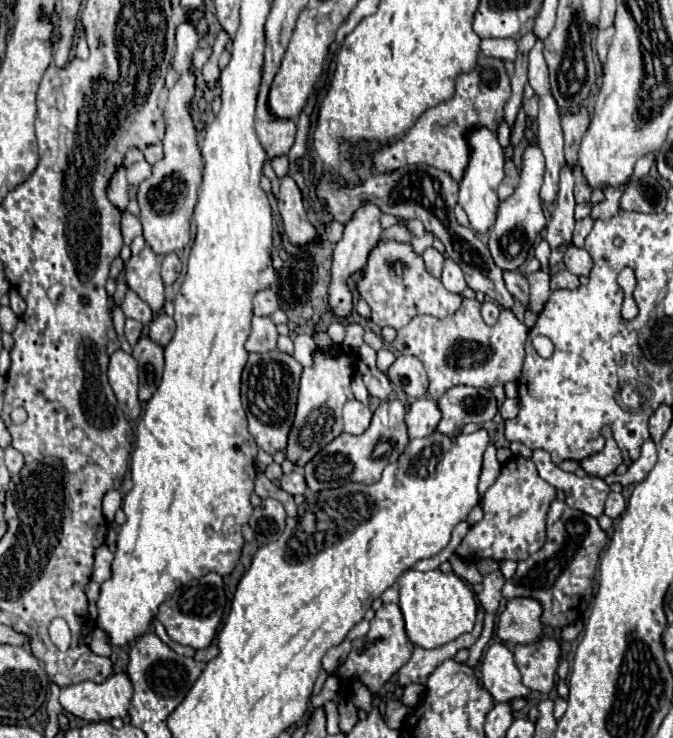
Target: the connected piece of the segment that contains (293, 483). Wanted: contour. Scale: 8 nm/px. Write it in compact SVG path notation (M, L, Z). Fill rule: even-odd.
M294 470L290 474L284 474L280 478L280 488L286 490L288 494L304 494L306 492L306 482L304 482L304 476L302 472Z

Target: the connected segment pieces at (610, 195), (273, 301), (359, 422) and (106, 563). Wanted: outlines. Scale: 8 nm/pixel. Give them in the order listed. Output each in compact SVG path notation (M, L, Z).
M626 184L622 186L616 186L616 188L606 188L604 190L604 200L598 202L594 208L592 208L592 218L598 220L598 218L612 218L618 214L620 210L620 198L626 190Z
M270 288L260 290L254 296L254 314L256 316L270 316L276 308L278 308L278 298Z
M348 400L342 414L344 414L344 432L348 434L362 434L372 420L372 410L358 400Z
M102 544L100 548L96 548L94 552L94 574L92 580L96 580L98 584L102 584L104 580L110 578L110 562L112 562L112 552Z

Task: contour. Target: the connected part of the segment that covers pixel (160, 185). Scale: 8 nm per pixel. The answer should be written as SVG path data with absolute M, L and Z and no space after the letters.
M204 8L192 10L188 18L176 28L176 52L172 58L172 70L178 74L176 84L168 90L166 104L162 106L162 116L166 122L166 136L164 136L164 158L152 166L150 178L142 180L136 190L138 206L140 206L140 220L144 226L146 244L160 256L170 252L182 252L190 242L190 220L196 206L196 194L202 182L202 152L196 140L196 128L192 120L190 102L196 92L196 76L192 72L192 54L202 40L198 30L200 22L204 20Z

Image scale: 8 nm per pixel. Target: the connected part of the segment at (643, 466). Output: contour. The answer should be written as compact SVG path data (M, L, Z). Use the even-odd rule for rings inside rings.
M646 440L642 444L642 452L640 452L640 458L626 470L626 474L618 476L618 482L622 486L634 486L634 484L640 484L644 482L644 478L648 476L648 472L654 468L656 464L656 446L652 440Z

